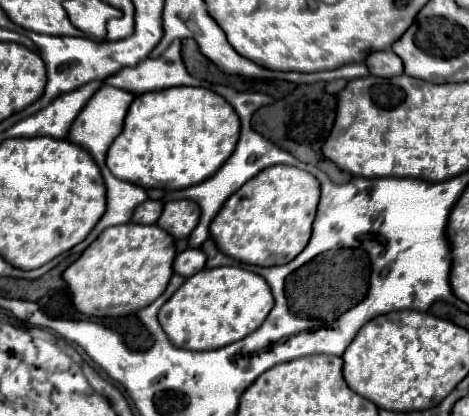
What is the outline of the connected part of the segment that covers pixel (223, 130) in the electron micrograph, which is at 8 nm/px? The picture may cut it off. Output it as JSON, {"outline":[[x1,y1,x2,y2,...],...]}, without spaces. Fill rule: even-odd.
{"outline":[[169,87,137,95,131,103,123,131,109,147,109,171,123,181,143,189,187,189,209,179,231,157,239,139,239,117,233,107,217,93,205,87]]}

